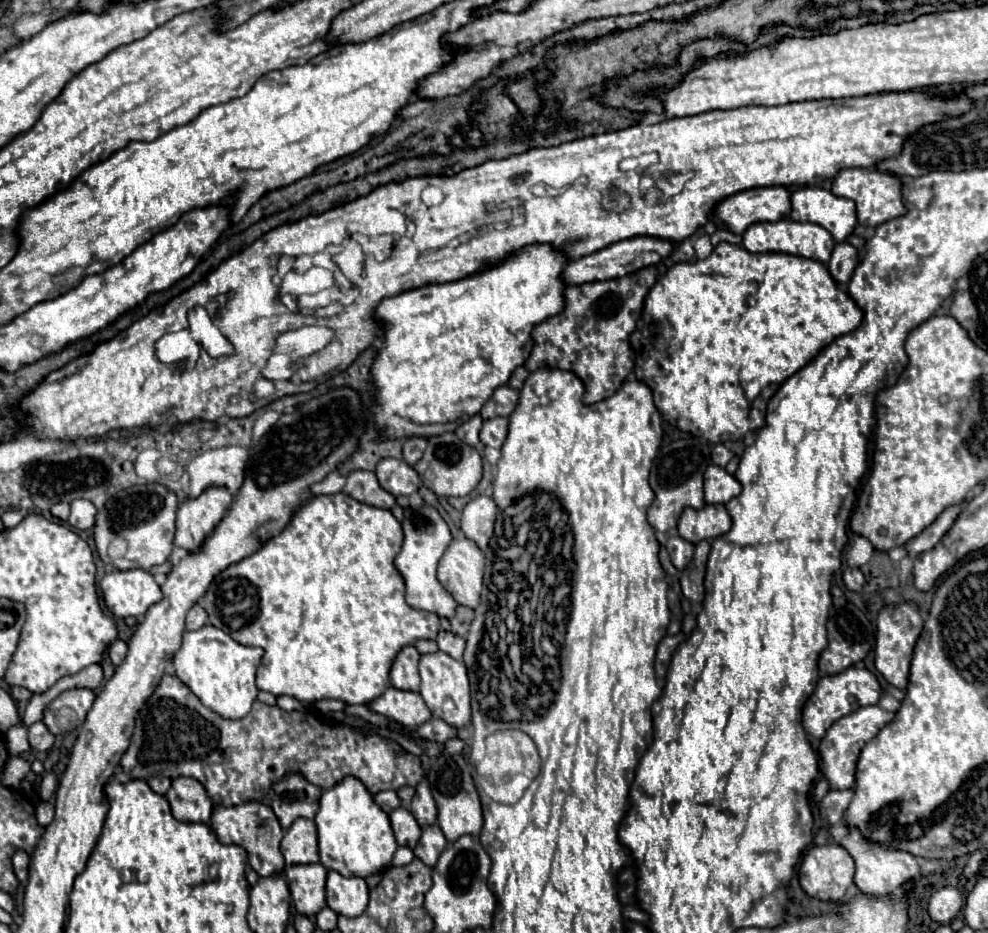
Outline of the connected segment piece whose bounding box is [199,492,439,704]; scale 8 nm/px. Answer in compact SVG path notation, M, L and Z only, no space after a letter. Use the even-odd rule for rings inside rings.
M343 492L331 494L331 496L315 496L295 512L293 520L287 524L287 528L279 536L271 538L265 546L259 548L259 552L255 552L253 556L243 560L243 562L247 562L247 576L249 576L249 584L251 584L249 592L245 594L243 600L239 600L239 602L225 600L229 584L233 590L237 584L237 580L229 580L229 578L243 576L243 570L239 570L239 566L231 566L223 574L219 574L219 578L213 582L211 590L199 600L199 604L209 614L209 622L213 626L221 628L223 632L227 632L233 640L237 640L241 644L249 644L249 646L261 646L265 650L261 666L257 668L257 688L259 690L271 692L275 696L293 696L293 698L305 700L305 702L337 698L345 704L367 704L367 702L375 700L377 696L381 696L385 692L385 688L389 686L389 668L391 668L397 652L407 644L415 644L415 640L419 640L419 638L437 638L437 632L439 632L439 618L433 612L415 610L405 602L405 596L403 596L405 582L403 582L403 576L399 574L399 570L395 568L395 556L401 550L401 544L403 544L403 528L397 522L397 518L391 514L391 510L357 502L355 498L351 498Z

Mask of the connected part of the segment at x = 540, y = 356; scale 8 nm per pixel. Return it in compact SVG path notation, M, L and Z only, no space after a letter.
M647 266L633 274L613 280L575 284L565 290L565 310L551 316L533 330L533 352L525 362L529 372L541 366L553 366L575 372L585 384L585 404L595 404L611 396L627 374L633 370L633 348L629 334L641 316L643 300L657 282L657 268Z

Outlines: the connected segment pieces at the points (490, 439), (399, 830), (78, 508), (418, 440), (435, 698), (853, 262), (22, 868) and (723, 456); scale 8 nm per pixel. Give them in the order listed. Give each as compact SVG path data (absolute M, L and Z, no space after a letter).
M491 418L483 422L483 428L479 432L481 444L485 446L493 446L493 448L501 448L505 438L507 438L507 428L509 428L509 420L507 418Z
M397 808L397 812L389 814L395 838L399 846L407 846L407 848L415 848L419 836L421 836L421 828L417 824L417 820L413 818L413 814L407 808Z
M73 500L71 502L69 524L73 528L79 528L79 530L93 528L95 516L97 516L97 508L95 508L95 504L91 500Z
M411 436L403 442L403 458L409 466L415 466L415 462L423 456L427 448L427 438L423 436Z
M437 650L433 654L421 654L419 660L419 674L421 674L421 690L427 708L433 712L433 716L439 716L441 720L453 724L455 728L469 726L471 724L471 700L469 700L469 678L467 668L463 662L451 658L449 654Z
M841 242L835 246L833 254L831 254L831 260L829 260L829 272L831 276L839 282L839 284L847 284L855 272L859 264L859 256L857 256L857 250L855 246L847 244L847 242Z
M17 850L13 854L13 868L15 868L15 876L25 882L27 880L27 868L29 868L29 854L25 850Z
M717 444L717 446L713 448L713 452L711 452L711 458L713 458L713 462L715 462L717 466L725 466L725 464L733 458L733 452L731 452L727 446Z

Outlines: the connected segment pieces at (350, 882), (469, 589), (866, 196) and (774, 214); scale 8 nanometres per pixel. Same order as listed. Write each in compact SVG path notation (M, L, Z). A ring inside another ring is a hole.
M329 870L327 876L327 906L337 914L359 916L365 912L369 900L369 886L365 878L341 876Z
M467 538L453 540L439 562L437 578L453 594L457 604L477 608L481 586L483 586L483 552L473 544L473 540L467 540Z
M845 168L841 170L831 186L831 192L835 196L851 198L857 204L857 218L859 224L863 226L879 226L887 220L893 220L897 216L903 216L907 212L903 204L903 194L901 194L901 180L889 172L875 170L875 168Z
M785 186L751 188L725 198L715 216L731 228L731 232L743 234L753 222L777 222L791 216L791 194Z

